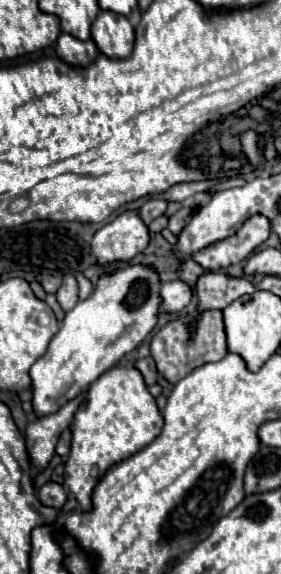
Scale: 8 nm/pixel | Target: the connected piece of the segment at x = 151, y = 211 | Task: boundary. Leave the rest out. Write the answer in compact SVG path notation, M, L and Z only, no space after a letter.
M149 199L143 203L143 207L139 209L139 215L143 219L145 225L149 225L155 217L161 217L167 209L167 201L161 201L161 199Z

